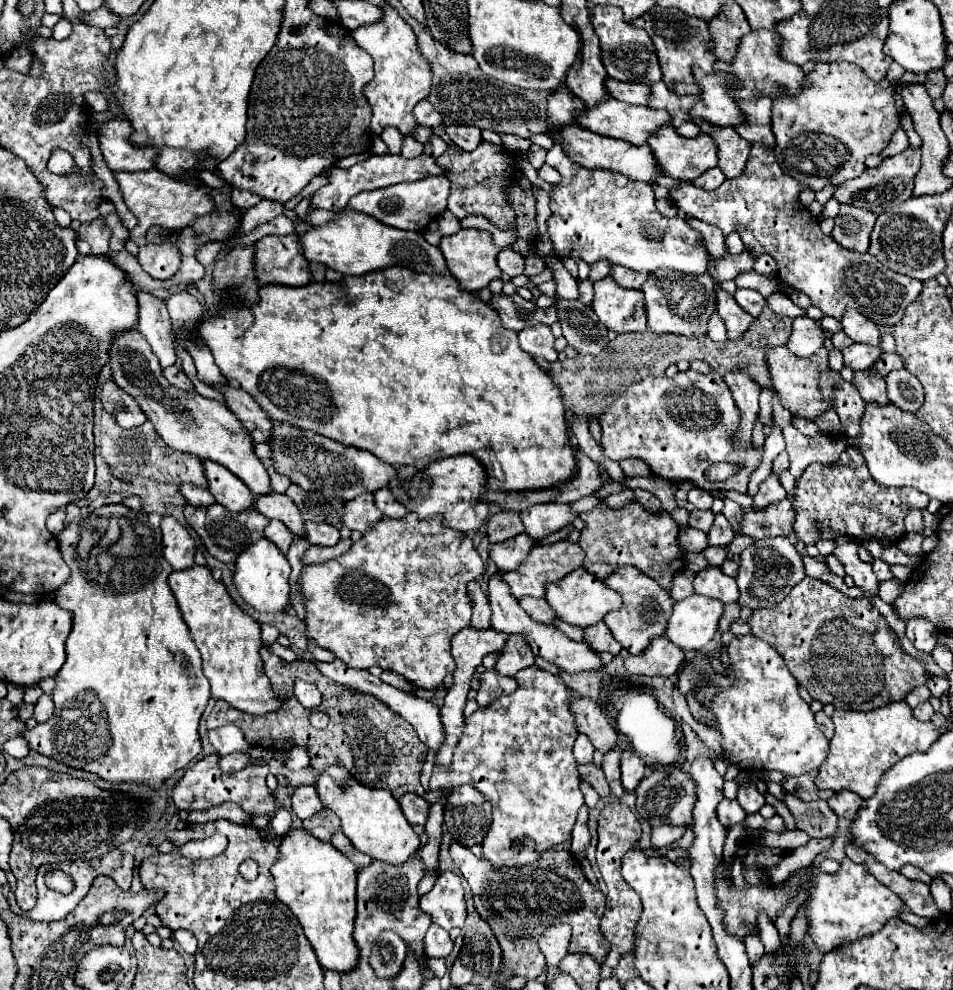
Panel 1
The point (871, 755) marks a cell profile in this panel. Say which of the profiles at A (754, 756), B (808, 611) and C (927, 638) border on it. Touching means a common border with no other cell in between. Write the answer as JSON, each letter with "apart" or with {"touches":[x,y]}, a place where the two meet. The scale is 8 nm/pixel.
{"A":{"touches":[826,755]},"B":{"touches":[871,709]},"C":"apart"}

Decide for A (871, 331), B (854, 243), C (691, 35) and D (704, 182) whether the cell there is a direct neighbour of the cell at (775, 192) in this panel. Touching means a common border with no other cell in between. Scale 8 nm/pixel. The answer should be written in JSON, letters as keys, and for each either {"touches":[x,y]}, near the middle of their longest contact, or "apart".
{"A":{"touches":[861,314]},"B":{"touches":[845,247]},"C":"apart","D":{"touches":[706,189]}}

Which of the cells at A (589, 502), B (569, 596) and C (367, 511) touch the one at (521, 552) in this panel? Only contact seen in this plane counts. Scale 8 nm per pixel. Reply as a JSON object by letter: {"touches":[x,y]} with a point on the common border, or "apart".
{"A":"apart","B":"apart","C":"apart"}

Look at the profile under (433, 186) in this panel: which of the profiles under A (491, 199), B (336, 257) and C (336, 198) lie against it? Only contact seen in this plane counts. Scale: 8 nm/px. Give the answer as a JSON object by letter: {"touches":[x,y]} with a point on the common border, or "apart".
{"A":{"touches":[449,190]},"B":{"touches":[382,222]},"C":{"touches":[390,185]}}

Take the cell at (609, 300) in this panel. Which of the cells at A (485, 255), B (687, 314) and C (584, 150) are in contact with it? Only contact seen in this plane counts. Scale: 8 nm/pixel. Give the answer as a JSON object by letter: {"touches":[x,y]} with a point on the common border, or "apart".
{"A":"apart","B":{"touches":[645,307]},"C":"apart"}

